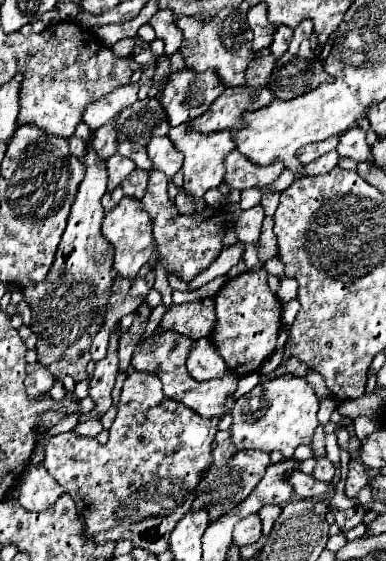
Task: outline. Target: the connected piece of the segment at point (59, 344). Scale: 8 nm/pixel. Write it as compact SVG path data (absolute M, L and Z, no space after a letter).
M88 144L88 152L84 156L84 166L86 166L86 176L80 182L70 218L68 218L68 226L64 230L64 236L60 240L54 264L48 272L48 276L42 282L30 282L22 288L24 300L28 302L30 310L32 310L32 332L38 336L36 342L36 352L38 352L38 362L44 364L54 376L56 380L62 380L64 376L72 376L76 382L86 378L86 366L90 362L90 344L94 334L98 334L100 326L102 326L102 318L104 318L104 310L106 310L106 302L110 298L110 286L114 282L114 248L110 246L110 242L106 242L106 238L102 238L100 226L102 226L102 218L104 218L104 210L102 210L102 196L106 192L106 162L98 162L98 154L94 154L92 144Z

